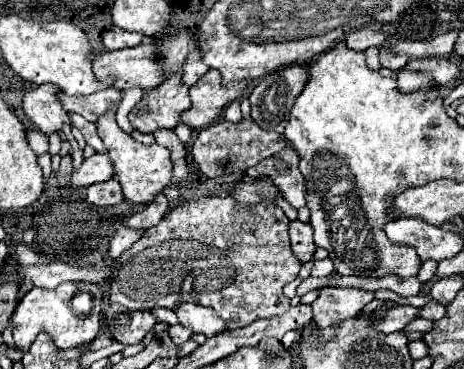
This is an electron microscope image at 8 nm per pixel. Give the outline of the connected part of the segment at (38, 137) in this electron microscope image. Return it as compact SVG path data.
M26 131L26 135L28 135L30 147L34 149L36 155L42 155L48 151L48 135L44 135L40 131Z

